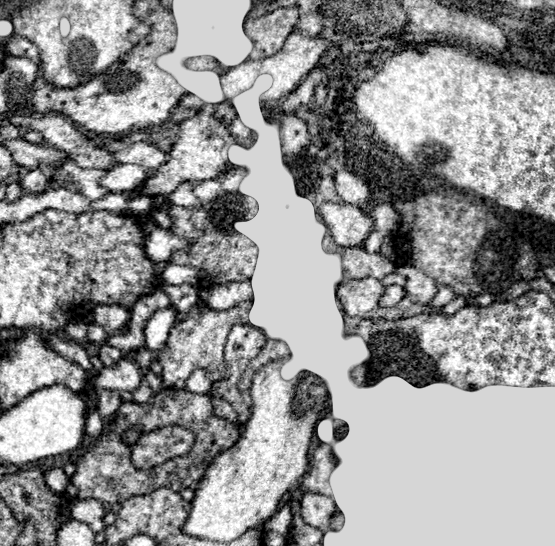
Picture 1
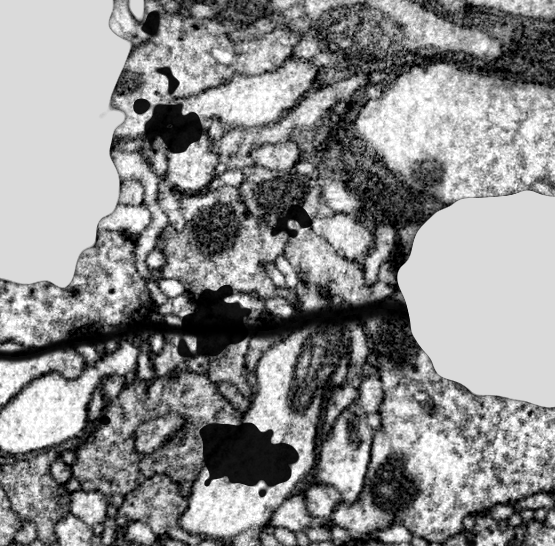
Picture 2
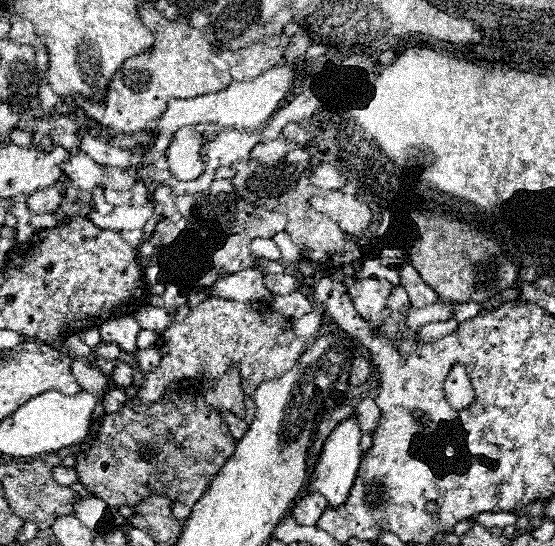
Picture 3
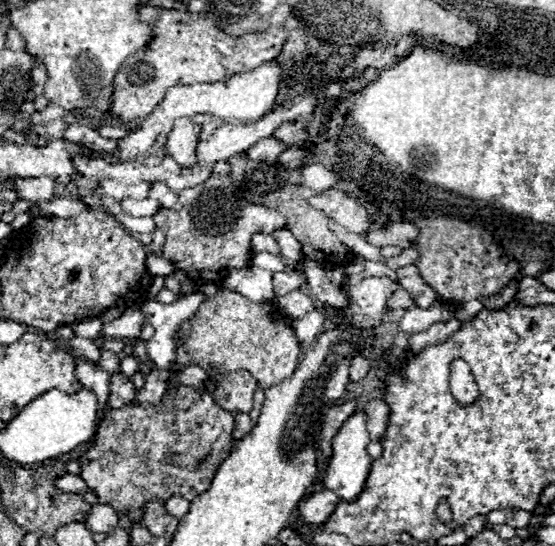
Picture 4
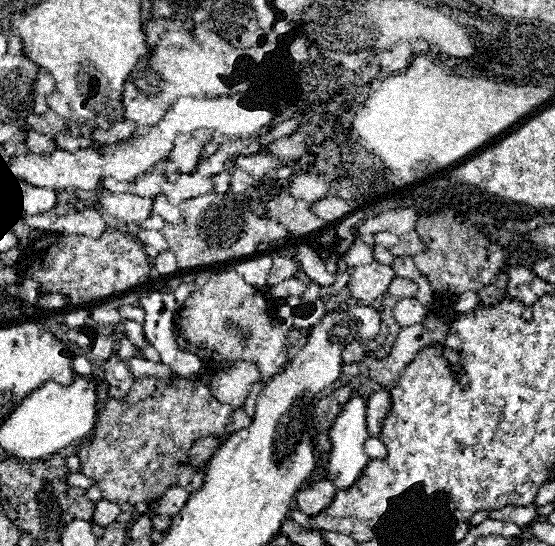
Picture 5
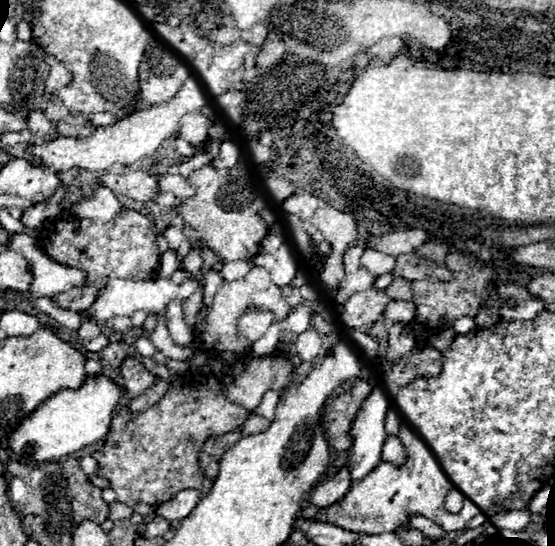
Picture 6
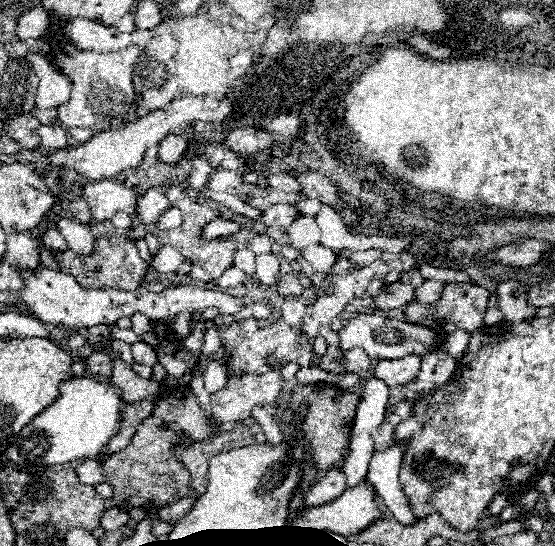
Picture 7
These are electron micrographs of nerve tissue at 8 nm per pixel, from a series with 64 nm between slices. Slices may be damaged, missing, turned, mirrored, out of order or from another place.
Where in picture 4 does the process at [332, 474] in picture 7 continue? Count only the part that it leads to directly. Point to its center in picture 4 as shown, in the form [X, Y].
[317, 508]

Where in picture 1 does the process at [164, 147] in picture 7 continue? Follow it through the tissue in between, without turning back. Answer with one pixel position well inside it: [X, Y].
[205, 144]

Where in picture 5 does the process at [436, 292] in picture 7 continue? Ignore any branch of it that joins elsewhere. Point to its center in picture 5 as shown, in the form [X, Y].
[404, 288]

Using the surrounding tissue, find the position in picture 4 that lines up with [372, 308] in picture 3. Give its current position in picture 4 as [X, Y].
[368, 307]

